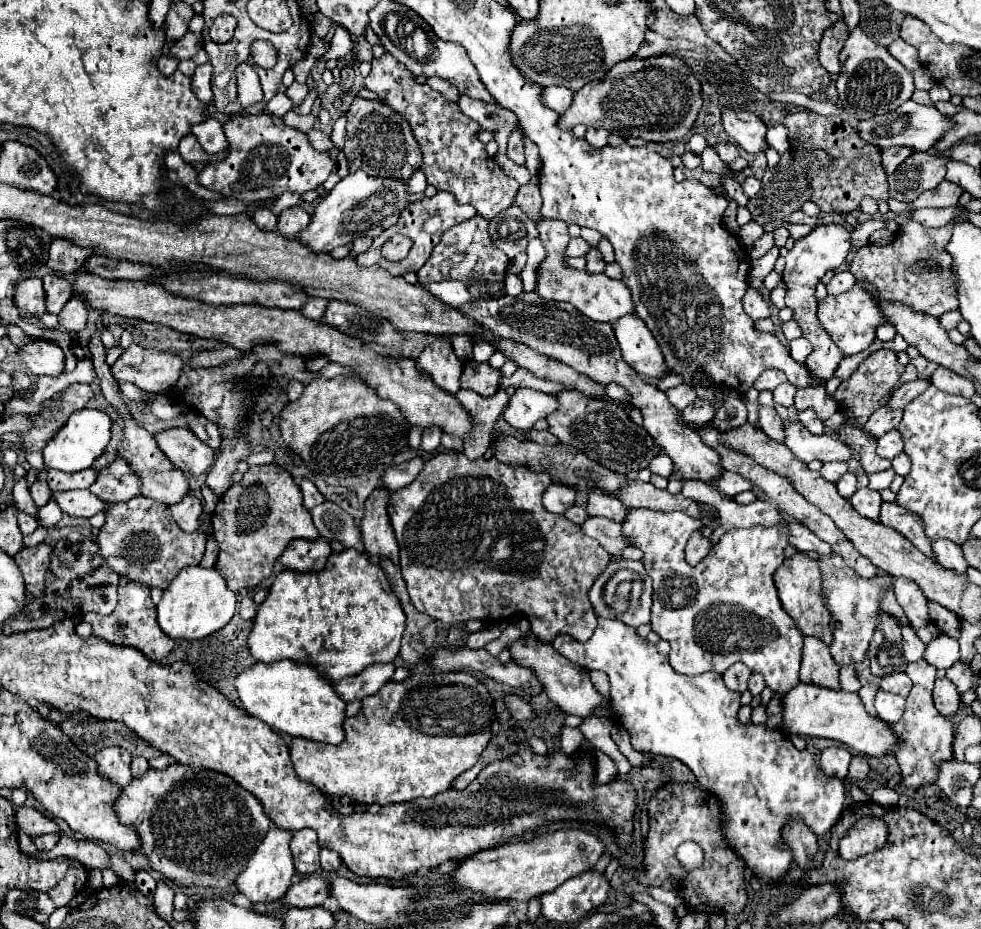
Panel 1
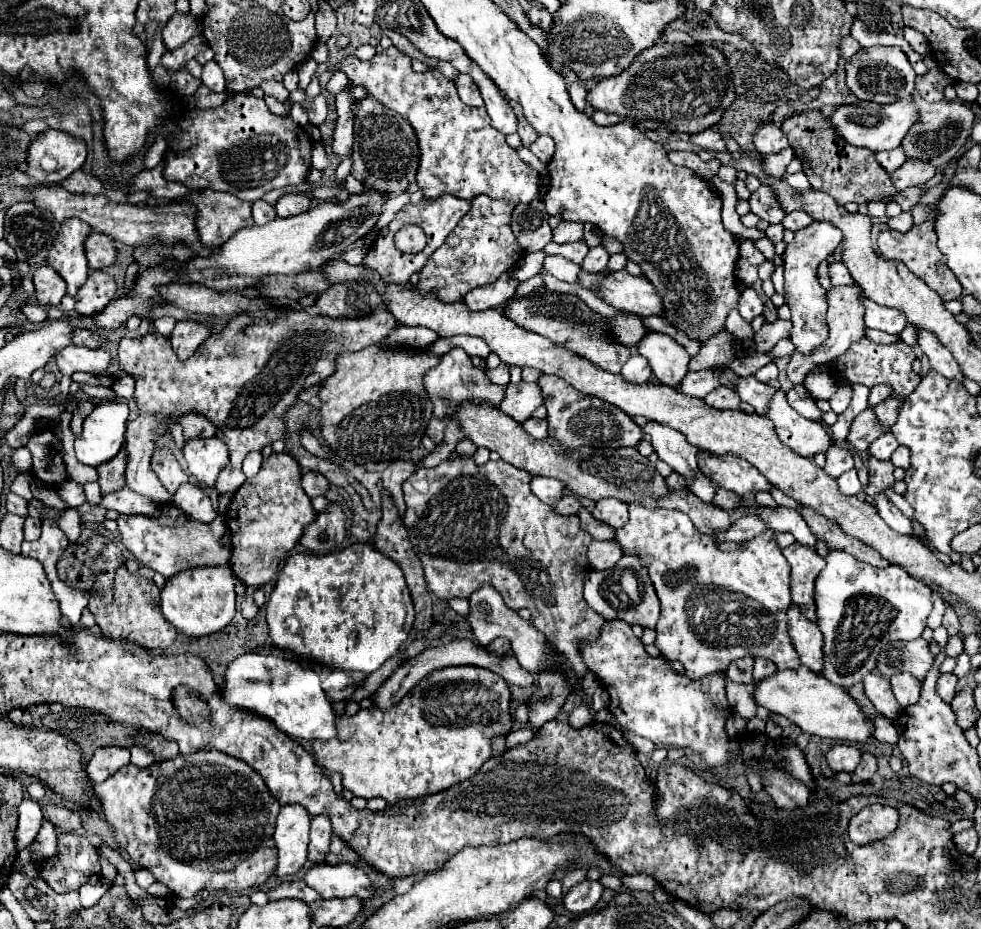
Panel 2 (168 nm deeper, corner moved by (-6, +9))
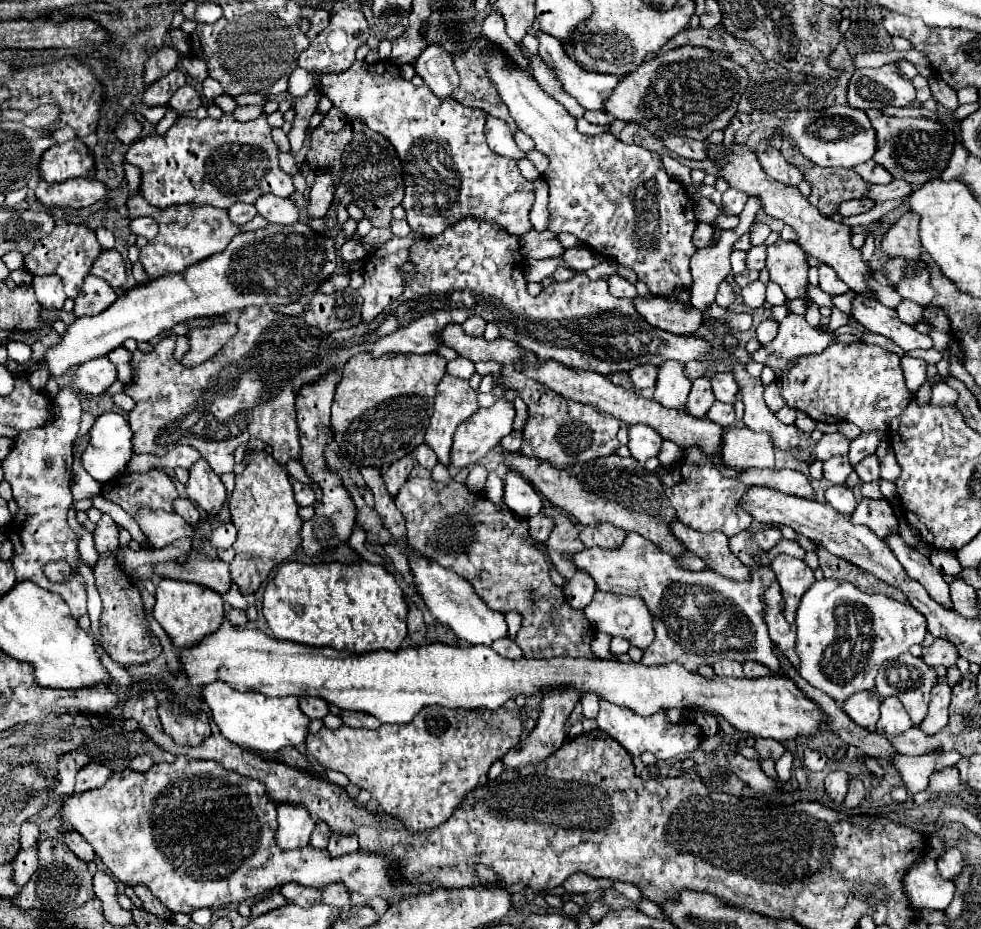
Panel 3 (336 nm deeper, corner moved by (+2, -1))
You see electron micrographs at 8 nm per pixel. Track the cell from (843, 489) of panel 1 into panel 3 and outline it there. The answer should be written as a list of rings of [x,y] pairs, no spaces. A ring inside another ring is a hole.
[[[832,485],[826,489],[826,501],[842,515],[850,517],[856,509],[856,499],[850,487],[846,485]]]

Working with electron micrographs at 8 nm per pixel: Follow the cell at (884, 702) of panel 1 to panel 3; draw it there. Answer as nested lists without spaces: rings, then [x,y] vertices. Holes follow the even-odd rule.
[[[862,691],[854,697],[848,697],[842,703],[842,711],[854,719],[860,727],[874,729],[876,721],[880,717],[880,697],[876,691]]]

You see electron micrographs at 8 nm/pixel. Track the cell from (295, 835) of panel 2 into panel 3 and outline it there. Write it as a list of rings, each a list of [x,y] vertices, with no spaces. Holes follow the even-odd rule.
[[[280,803],[278,805],[278,831],[276,831],[278,847],[296,849],[296,847],[308,845],[314,825],[316,823],[304,805]]]

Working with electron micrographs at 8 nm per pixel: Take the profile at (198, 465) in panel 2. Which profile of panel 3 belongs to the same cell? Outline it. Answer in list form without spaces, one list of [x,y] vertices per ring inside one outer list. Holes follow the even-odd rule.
[[[204,459],[192,465],[186,491],[188,499],[198,503],[198,507],[204,509],[208,515],[220,513],[226,503],[226,487],[222,485],[220,477],[212,473]]]

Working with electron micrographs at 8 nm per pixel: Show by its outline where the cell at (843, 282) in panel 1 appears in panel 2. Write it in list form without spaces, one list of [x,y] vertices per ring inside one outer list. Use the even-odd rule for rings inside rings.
[[[832,263],[828,273],[832,279],[832,285],[852,285],[852,275],[848,273],[844,263]]]

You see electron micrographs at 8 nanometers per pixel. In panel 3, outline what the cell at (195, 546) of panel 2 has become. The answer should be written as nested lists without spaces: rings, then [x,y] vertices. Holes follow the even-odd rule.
[[[194,549],[190,551],[190,559],[186,565],[178,565],[176,561],[168,561],[162,565],[156,565],[156,573],[162,577],[174,577],[180,581],[204,585],[220,595],[228,593],[230,585],[232,585],[228,563],[206,559],[200,551],[194,551]]]

